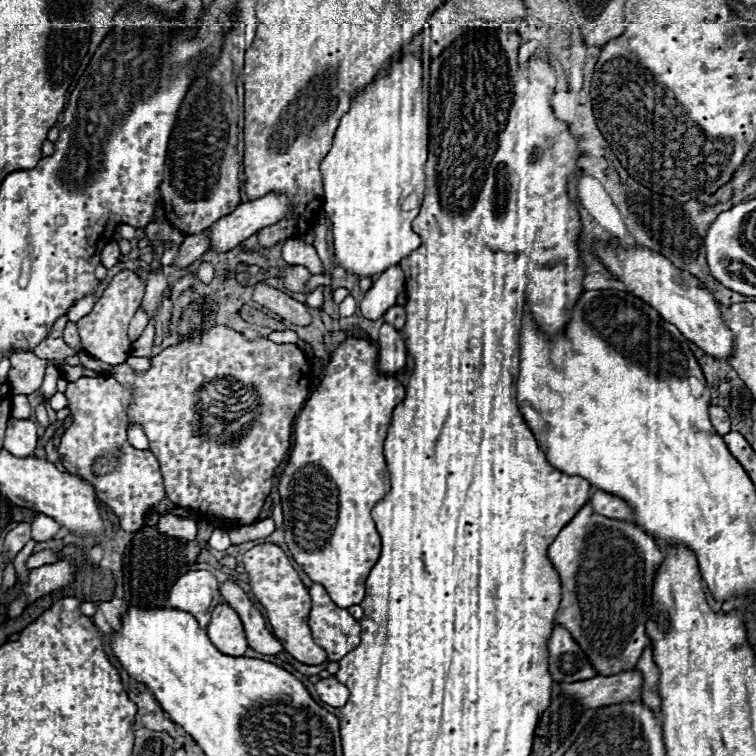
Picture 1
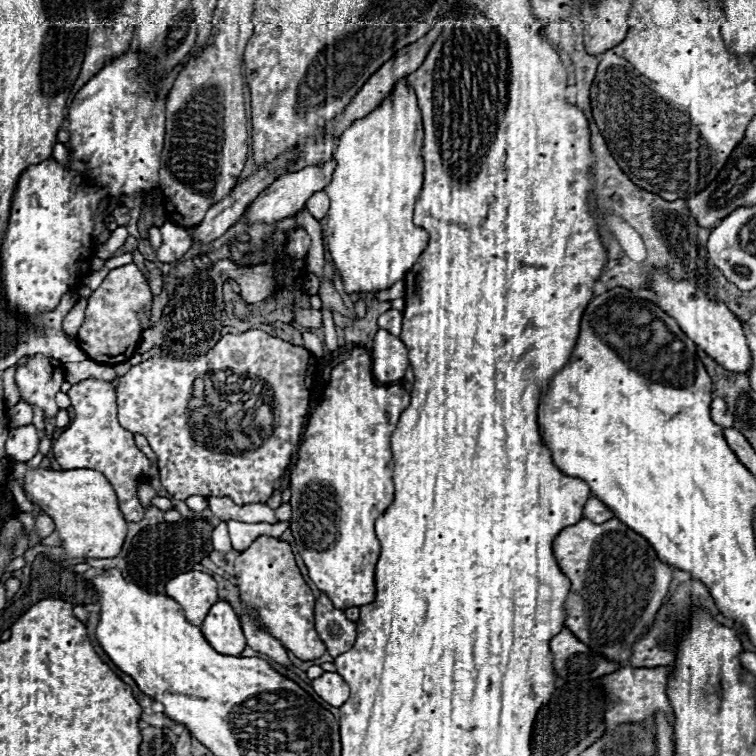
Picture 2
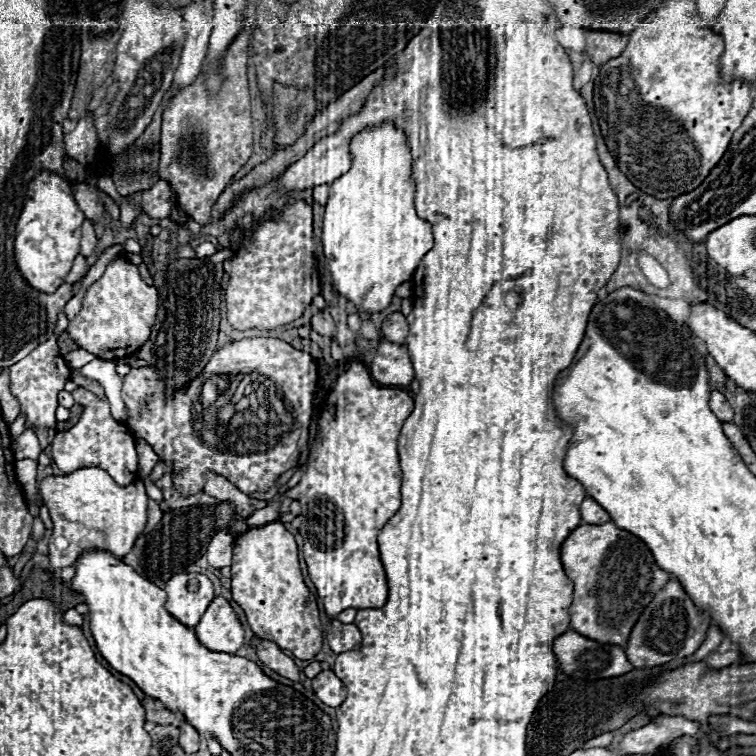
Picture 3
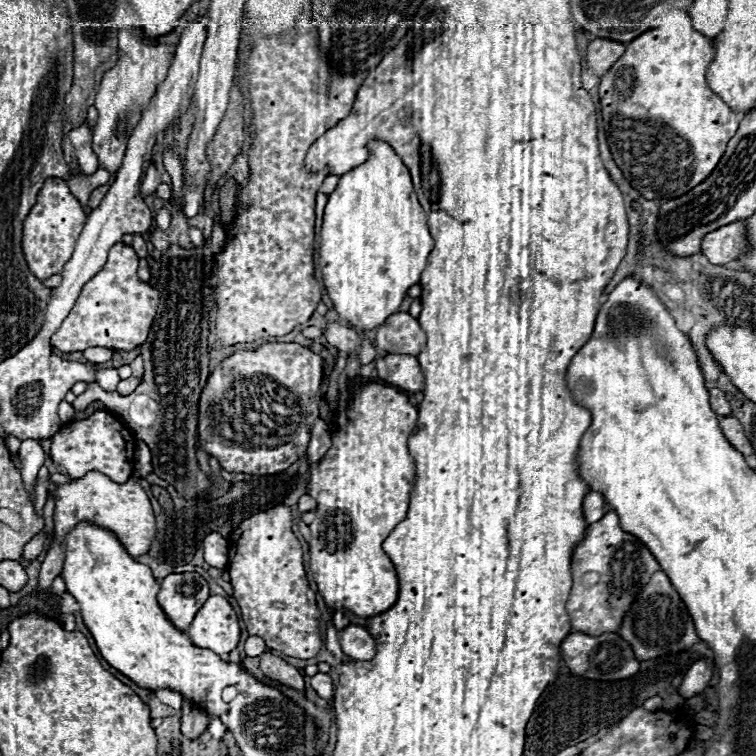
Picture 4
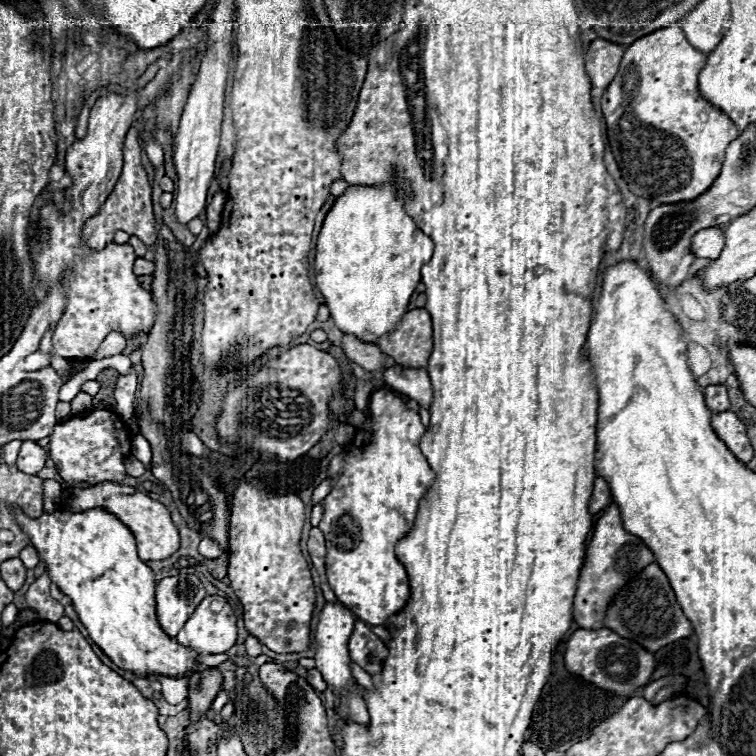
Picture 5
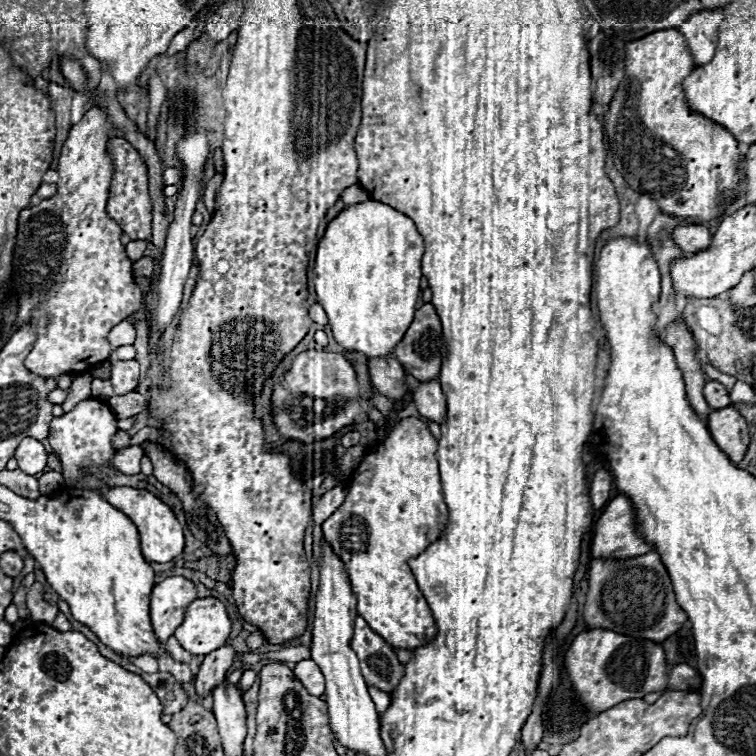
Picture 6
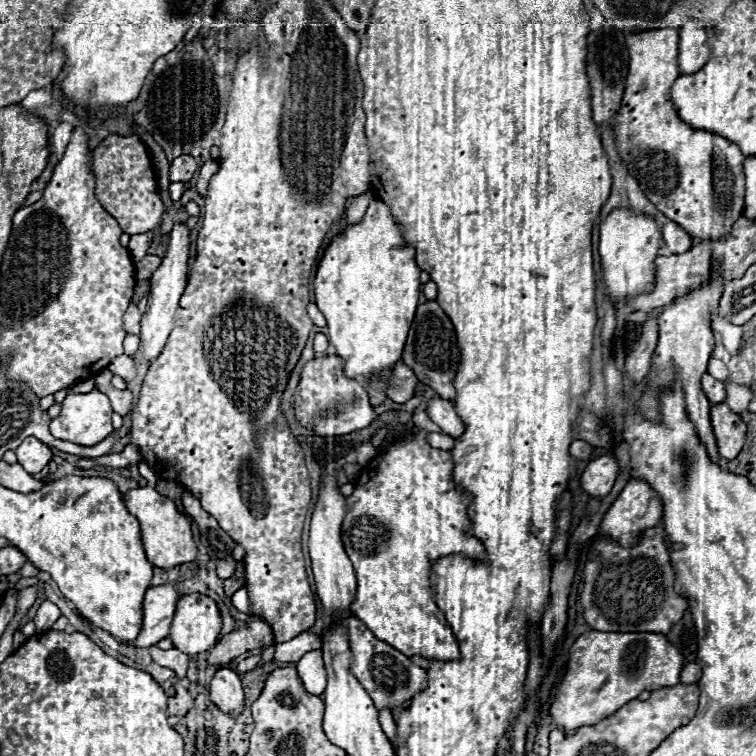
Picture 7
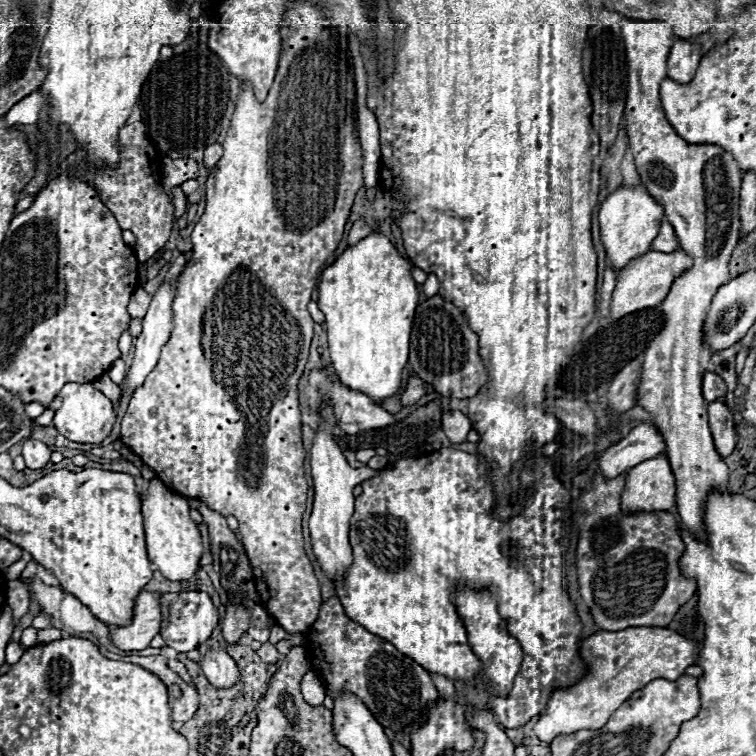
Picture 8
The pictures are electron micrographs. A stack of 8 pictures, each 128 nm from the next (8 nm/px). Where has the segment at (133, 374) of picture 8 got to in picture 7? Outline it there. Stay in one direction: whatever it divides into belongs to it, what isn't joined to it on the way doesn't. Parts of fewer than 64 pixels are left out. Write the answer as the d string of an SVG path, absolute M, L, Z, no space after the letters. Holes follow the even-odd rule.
M174 224L172 232L170 232L170 242L168 242L168 250L166 256L162 258L162 264L158 266L158 270L152 274L150 282L150 296L148 296L148 306L146 312L142 316L142 330L140 330L140 348L142 348L142 356L146 362L156 360L156 356L160 356L160 352L166 346L166 340L174 328L174 314L178 308L178 300L184 294L186 288L186 280L188 280L188 246L190 246L190 238L188 238L188 228L184 224Z

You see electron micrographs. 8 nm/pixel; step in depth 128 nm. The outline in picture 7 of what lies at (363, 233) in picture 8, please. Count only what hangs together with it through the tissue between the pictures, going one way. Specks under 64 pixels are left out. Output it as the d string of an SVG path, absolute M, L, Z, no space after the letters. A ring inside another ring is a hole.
M366 194L356 196L356 198L352 200L352 204L348 206L348 210L346 210L346 220L348 220L350 224L358 224L358 222L362 220L362 216L366 214L366 208L368 208L368 198L366 198Z

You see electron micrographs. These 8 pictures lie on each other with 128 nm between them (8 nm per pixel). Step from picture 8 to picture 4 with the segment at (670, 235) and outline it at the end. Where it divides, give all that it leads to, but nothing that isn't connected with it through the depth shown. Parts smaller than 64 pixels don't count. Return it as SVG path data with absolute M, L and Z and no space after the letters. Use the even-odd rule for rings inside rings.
M740 220L726 224L724 228L716 228L702 238L702 254L712 264L734 262L746 250L748 246L744 238L744 224Z

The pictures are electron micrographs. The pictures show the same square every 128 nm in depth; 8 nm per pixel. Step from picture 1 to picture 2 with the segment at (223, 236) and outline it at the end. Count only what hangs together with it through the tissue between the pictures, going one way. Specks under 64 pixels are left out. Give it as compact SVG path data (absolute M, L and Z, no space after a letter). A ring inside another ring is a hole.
M328 160L328 162L322 162L322 164L316 164L316 166L306 166L302 170L296 170L296 172L286 172L282 174L272 186L268 186L252 204L250 208L244 212L244 218L248 222L268 222L268 224L274 224L282 218L288 218L292 214L296 214L300 208L304 208L304 202L318 190L326 188L332 180L332 174L336 170L336 160Z

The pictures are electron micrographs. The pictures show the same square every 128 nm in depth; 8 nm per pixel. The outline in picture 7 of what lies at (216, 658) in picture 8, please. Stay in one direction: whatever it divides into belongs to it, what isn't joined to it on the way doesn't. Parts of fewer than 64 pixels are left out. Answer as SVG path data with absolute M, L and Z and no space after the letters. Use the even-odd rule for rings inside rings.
M226 666L218 668L210 682L210 696L222 712L240 714L244 704L244 692L238 674Z

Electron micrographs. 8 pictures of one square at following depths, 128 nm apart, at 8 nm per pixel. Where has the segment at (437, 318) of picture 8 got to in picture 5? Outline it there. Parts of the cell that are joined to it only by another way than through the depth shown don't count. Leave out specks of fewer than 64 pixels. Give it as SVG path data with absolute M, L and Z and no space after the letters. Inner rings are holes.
M424 308L410 310L400 328L378 342L380 350L392 356L400 366L406 368L428 368L428 360L434 348L432 342L432 320Z

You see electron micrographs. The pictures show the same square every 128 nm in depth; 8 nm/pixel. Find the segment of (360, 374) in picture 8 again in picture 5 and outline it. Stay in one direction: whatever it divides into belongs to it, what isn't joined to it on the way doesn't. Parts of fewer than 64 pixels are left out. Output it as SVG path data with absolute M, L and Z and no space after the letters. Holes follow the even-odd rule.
M352 186L348 192L338 196L332 210L326 214L316 242L314 260L316 286L326 298L330 318L334 320L336 328L342 334L354 336L362 342L378 342L382 336L394 332L406 316L410 296L420 282L420 268L432 258L432 250L432 240L424 236L414 220L406 214L402 200L394 194L392 186Z

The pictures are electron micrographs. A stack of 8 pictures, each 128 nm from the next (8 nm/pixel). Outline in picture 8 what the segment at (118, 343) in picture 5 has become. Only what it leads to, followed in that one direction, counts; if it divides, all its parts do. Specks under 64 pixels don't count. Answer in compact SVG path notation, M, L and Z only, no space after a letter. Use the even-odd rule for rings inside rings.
M138 288L138 290L132 294L132 298L130 298L128 314L130 314L132 318L142 318L142 316L146 316L146 310L148 310L150 302L152 302L152 294L148 294L144 288Z

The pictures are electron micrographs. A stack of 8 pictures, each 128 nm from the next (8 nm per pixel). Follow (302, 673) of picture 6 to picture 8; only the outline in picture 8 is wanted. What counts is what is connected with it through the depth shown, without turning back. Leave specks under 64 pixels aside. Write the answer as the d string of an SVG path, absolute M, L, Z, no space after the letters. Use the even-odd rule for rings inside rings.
M308 670L304 680L302 680L302 694L304 694L304 700L312 706L322 706L324 704L324 682L320 680L320 674L314 672L314 670Z

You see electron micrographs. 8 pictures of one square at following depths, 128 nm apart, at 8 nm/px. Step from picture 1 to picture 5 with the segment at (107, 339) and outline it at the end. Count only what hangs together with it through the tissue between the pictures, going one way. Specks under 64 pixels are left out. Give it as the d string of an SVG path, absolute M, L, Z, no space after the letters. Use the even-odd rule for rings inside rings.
M138 92L102 94L90 110L88 130L84 138L76 138L66 150L66 174L72 176L72 186L64 190L70 198L68 212L60 212L54 202L34 210L28 226L28 256L34 264L34 282L44 282L50 290L64 272L68 272L68 302L62 318L56 324L52 346L54 356L62 358L92 358L102 340L112 330L120 330L126 338L138 332L148 334L154 324L156 304L146 292L138 276L132 272L136 254L130 244L110 242L102 250L90 250L82 240L82 228L88 218L96 216L114 190L122 172L122 144L132 118L138 110Z

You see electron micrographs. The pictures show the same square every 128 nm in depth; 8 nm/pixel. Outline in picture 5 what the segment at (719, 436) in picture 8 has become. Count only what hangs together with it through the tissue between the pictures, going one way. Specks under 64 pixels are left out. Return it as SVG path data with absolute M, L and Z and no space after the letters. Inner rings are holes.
M732 410L712 414L712 428L740 462L752 460L754 452L752 452L748 436L746 436L746 426Z

